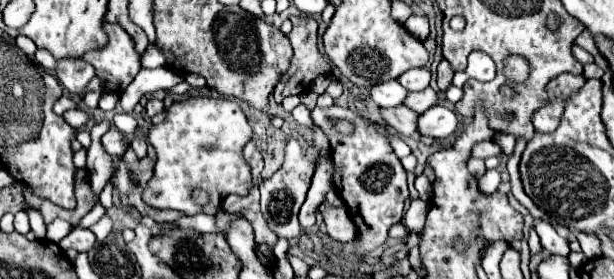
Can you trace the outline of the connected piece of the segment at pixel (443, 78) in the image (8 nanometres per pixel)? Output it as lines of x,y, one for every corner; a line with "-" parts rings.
442,59
440,65
438,65
438,89
440,89
442,93
450,87
452,77
454,77
454,71
450,69
450,63
448,63
446,59

